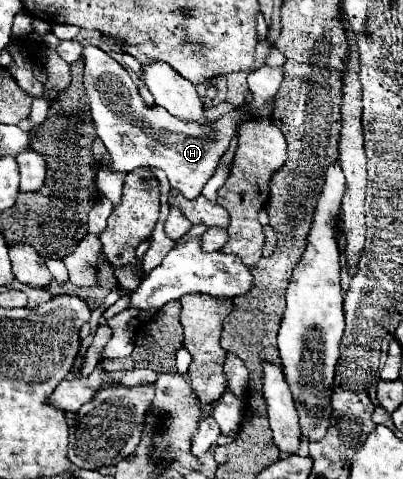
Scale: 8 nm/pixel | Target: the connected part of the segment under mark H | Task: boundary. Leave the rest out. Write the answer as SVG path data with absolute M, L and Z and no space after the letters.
M85 46L83 64L83 82L89 96L93 124L109 152L109 160L103 162L103 166L123 174L139 166L159 168L165 172L171 188L179 190L187 200L195 200L225 154L233 132L237 130L235 118L239 114L229 112L219 118L215 122L215 138L207 138L207 132L201 126L171 118L171 114L157 104L147 106L129 72L97 46Z

